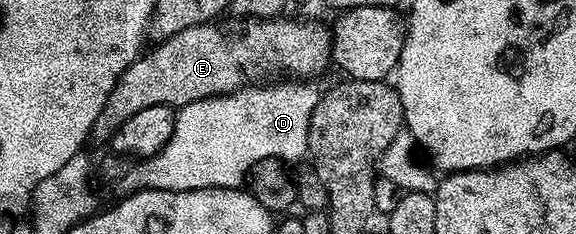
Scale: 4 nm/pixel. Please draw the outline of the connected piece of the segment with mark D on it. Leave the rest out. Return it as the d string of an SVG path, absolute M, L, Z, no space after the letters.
M284 79L281 85L264 85L268 83L252 83L247 87L236 89L232 93L224 93L221 97L207 97L206 99L198 99L194 103L186 103L179 106L175 110L176 122L174 123L174 131L170 135L170 139L160 148L160 152L155 157L146 157L137 160L131 166L122 179L118 179L114 184L117 198L123 199L133 193L141 193L147 189L161 189L162 191L190 191L191 189L239 189L245 184L246 178L249 176L252 166L258 163L259 160L267 157L278 157L285 163L292 161L299 162L301 158L308 152L308 132L310 131L310 119L314 115L314 107L320 102L322 93L321 90L316 90L312 86L313 82L308 79Z

